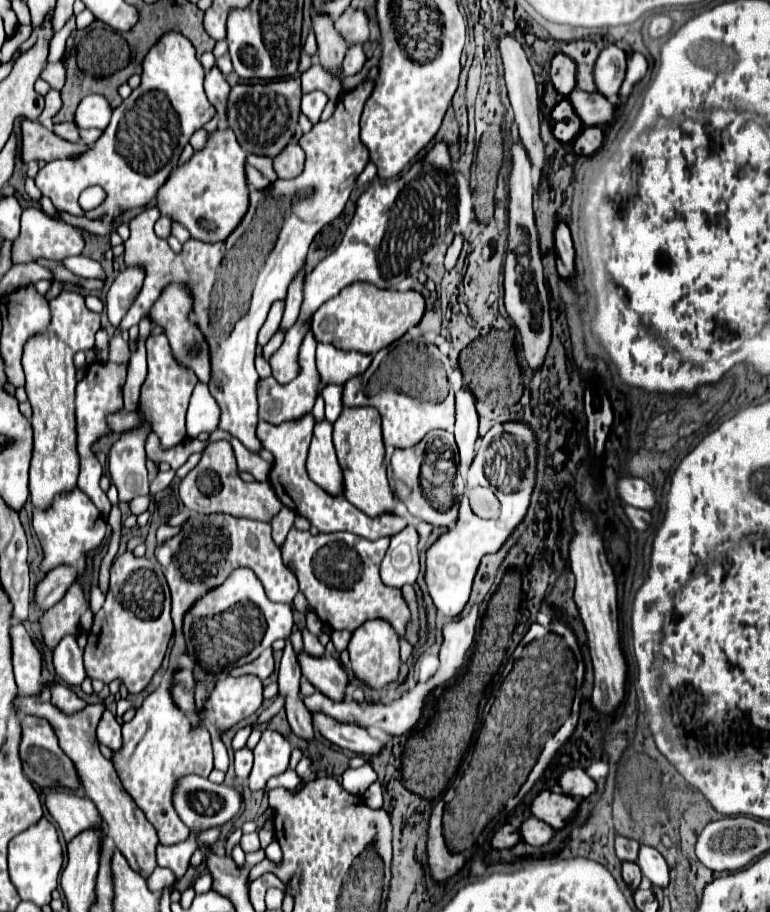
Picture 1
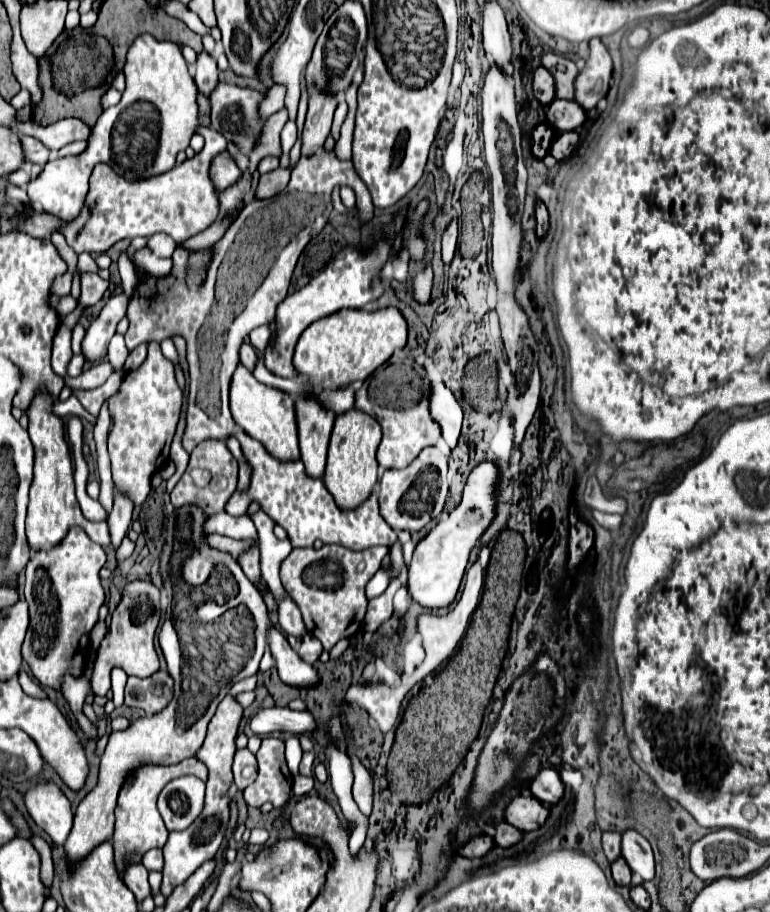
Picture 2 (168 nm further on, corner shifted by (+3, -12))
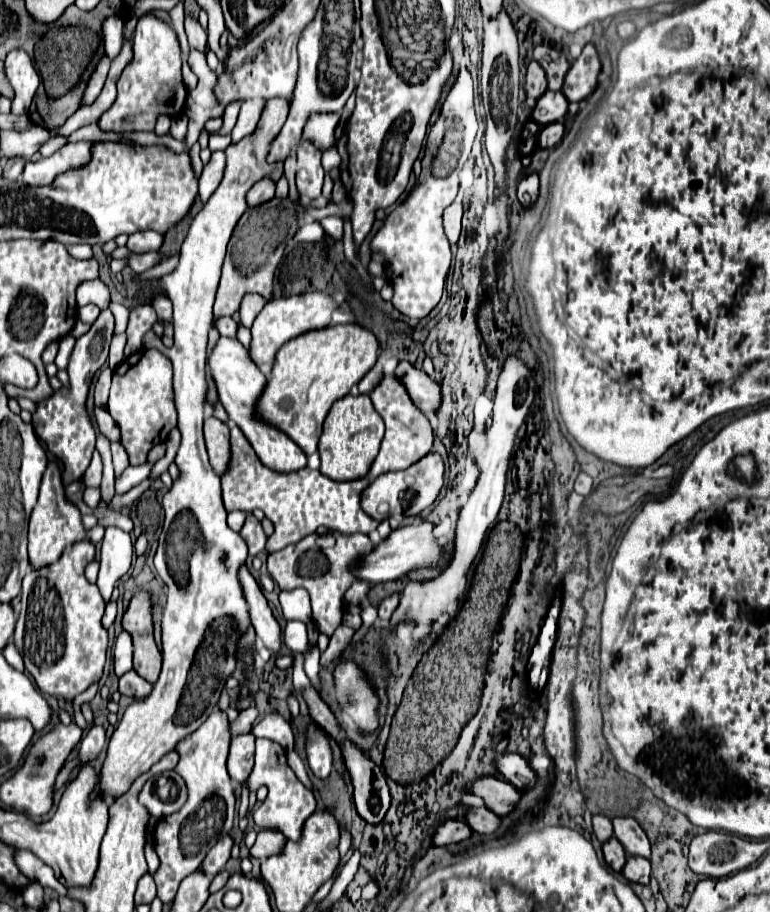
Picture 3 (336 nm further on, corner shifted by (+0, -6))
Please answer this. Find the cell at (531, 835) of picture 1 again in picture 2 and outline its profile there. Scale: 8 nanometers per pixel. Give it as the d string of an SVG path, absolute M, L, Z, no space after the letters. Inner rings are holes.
M498 823L498 825L496 825L494 841L496 841L496 845L500 845L500 847L512 847L512 845L516 845L522 837L524 837L524 833L520 833L520 829L516 829L516 827L508 825L508 823Z

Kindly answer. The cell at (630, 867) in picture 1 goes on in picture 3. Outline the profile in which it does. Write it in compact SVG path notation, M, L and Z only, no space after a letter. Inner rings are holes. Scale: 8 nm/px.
M611 837L607 843L603 843L603 857L605 857L605 863L613 871L621 871L623 865L625 865L625 861L627 861L623 845L615 837Z

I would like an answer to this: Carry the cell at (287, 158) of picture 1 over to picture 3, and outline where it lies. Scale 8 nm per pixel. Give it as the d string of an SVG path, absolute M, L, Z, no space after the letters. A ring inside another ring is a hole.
M261 179L259 183L255 183L249 193L247 193L247 205L249 207L257 207L259 203L271 201L275 195L275 183L271 179Z

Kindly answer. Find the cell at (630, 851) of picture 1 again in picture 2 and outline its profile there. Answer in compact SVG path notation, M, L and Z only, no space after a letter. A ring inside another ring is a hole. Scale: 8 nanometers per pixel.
M608 831L602 835L602 847L604 847L604 853L606 853L610 863L622 855L620 853L620 841L622 841L622 835L614 833L614 831Z

